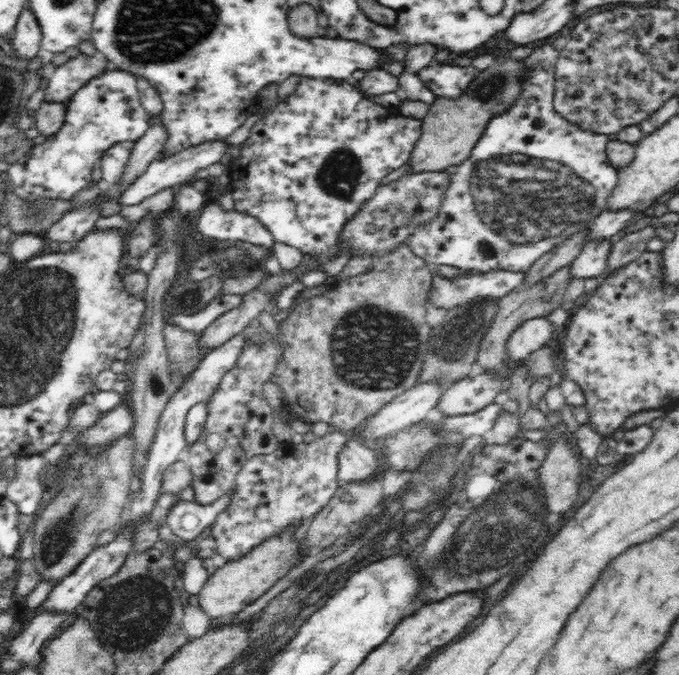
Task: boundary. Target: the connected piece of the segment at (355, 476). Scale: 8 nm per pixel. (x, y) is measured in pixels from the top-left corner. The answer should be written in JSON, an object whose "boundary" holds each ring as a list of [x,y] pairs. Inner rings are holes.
{"boundary":[[[352,441],[338,456],[337,478],[340,482],[364,483],[378,470],[376,453]]]}

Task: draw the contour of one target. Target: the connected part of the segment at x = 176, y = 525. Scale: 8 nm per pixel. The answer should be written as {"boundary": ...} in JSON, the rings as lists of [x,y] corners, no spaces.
{"boundary":[[[230,492],[209,505],[200,505],[194,501],[177,501],[166,514],[167,525],[171,531],[184,540],[194,540],[204,528],[214,524],[216,516],[230,504]]]}

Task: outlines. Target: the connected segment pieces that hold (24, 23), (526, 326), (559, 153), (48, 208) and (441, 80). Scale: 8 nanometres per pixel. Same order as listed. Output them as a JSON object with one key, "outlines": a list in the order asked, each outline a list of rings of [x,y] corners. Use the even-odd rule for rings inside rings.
{"outlines":[[[[26,5],[18,17],[11,40],[15,54],[26,60],[40,55],[42,37],[40,25],[33,12]]],[[[546,317],[525,320],[507,340],[506,359],[511,366],[522,364],[530,355],[546,345],[555,327]]],[[[542,46],[523,59],[528,69],[519,99],[508,111],[488,123],[471,155],[456,166],[438,214],[404,240],[404,244],[427,264],[446,264],[472,273],[497,270],[525,273],[543,254],[572,233],[586,231],[590,221],[605,210],[619,182],[619,172],[606,156],[611,137],[584,131],[554,109],[559,54],[552,46]]],[[[7,192],[4,205],[4,223],[12,228],[15,235],[43,235],[64,214],[73,211],[69,200],[42,199],[40,204],[27,204],[24,199]]],[[[432,64],[419,70],[417,75],[437,98],[460,98],[468,86],[476,80],[476,72],[480,70],[472,68],[472,65],[460,68],[460,66]]]]}

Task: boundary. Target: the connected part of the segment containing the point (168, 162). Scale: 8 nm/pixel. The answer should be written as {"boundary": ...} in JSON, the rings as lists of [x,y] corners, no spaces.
{"boundary":[[[209,141],[205,144],[194,146],[180,152],[180,154],[174,154],[167,159],[153,160],[146,169],[144,174],[141,174],[120,196],[117,198],[119,204],[122,207],[132,207],[133,205],[139,205],[154,196],[160,190],[166,188],[176,188],[180,184],[186,182],[192,182],[195,179],[197,170],[200,168],[207,168],[210,164],[220,163],[222,155],[228,148],[226,141]]]}

